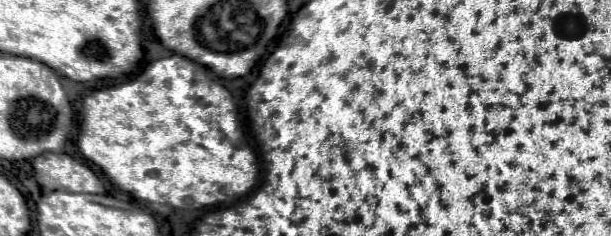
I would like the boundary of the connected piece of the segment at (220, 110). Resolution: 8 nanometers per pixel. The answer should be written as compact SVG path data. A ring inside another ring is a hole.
M172 54L168 58L162 60L154 60L146 66L146 70L132 82L126 84L118 84L118 86L110 86L110 88L100 88L94 90L88 98L84 98L82 102L82 130L80 130L80 138L78 138L78 148L80 152L94 162L96 166L100 166L104 170L104 174L112 180L112 184L116 184L120 190L132 194L133 199L140 202L160 202L160 204L170 204L174 208L182 208L182 210L194 210L194 208L204 208L204 206L212 206L212 204L230 204L240 200L242 196L246 196L250 192L250 188L256 182L258 176L258 168L256 168L256 156L252 152L252 148L246 144L244 140L244 132L240 130L240 126L236 124L236 104L232 100L232 94L220 86L218 82L206 72L204 66L186 60L184 56Z

